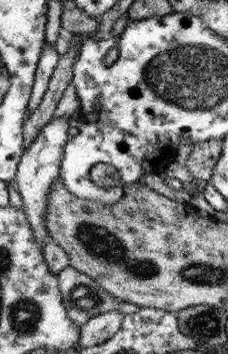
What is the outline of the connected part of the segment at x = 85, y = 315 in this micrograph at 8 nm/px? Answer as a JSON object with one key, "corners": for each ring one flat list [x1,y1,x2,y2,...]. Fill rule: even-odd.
{"corners":[[69,266,57,273,57,282,62,303,66,308,66,317,77,328,105,311,118,310,122,315,126,315,141,308,121,300,115,301,115,298,91,277]]}

